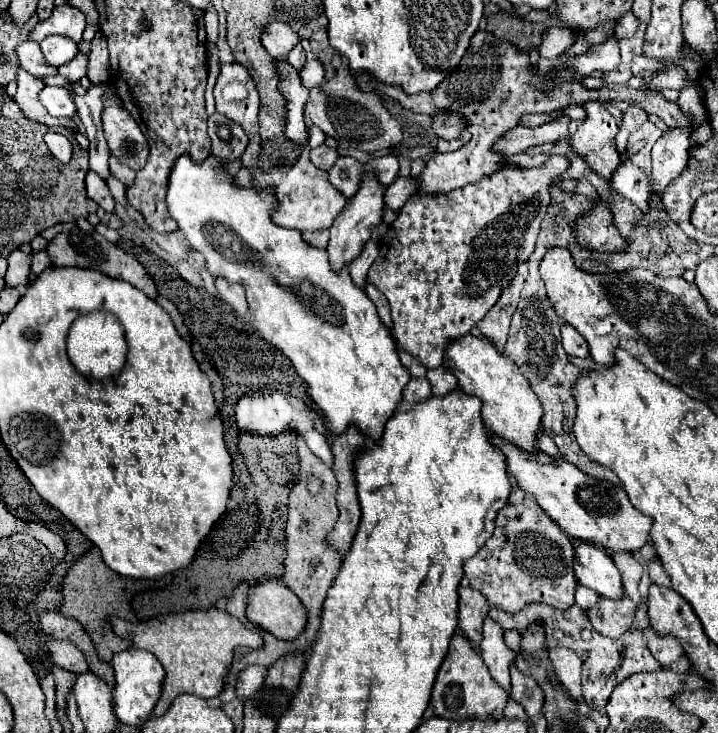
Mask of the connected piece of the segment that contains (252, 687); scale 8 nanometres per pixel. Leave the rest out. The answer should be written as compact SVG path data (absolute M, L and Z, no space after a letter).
M250 665L250 667L246 667L240 673L240 677L238 677L238 689L236 689L238 697L248 699L254 693L258 693L260 687L264 685L266 671L268 671L268 667L262 667L262 665Z

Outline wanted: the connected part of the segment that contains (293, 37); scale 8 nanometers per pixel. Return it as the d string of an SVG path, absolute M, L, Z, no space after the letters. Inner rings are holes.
M270 23L262 35L262 45L274 59L284 59L298 41L298 33L288 23Z

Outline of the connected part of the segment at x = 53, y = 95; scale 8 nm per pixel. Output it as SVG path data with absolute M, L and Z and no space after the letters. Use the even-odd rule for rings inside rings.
M44 87L40 93L42 105L48 109L54 117L74 117L76 105L72 101L72 95L64 87Z

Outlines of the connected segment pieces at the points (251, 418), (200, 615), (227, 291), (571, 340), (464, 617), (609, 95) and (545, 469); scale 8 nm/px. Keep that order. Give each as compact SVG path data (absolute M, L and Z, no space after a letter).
M268 389L262 390L260 393L244 395L236 405L236 421L238 421L238 427L242 431L254 433L254 435L268 435L268 437L274 437L274 435L284 433L284 431L296 431L300 437L304 437L310 451L316 457L320 457L328 467L332 467L334 455L332 455L330 447L326 445L326 437L316 429L316 425L312 422L311 413L310 409L294 407L279 391Z
M192 609L184 613L168 615L166 621L152 619L144 623L130 623L124 619L112 619L114 633L118 637L128 637L136 647L150 651L166 669L166 679L162 687L162 697L154 707L154 715L164 715L176 695L192 693L204 699L216 697L230 673L234 649L246 645L250 649L260 649L264 645L262 635L258 631L246 629L234 615L220 609Z
M218 277L216 279L216 289L220 293L220 297L230 305L234 307L234 311L242 317L246 311L248 311L248 303L246 303L246 295L244 295L244 287L238 285L238 283L232 283L228 285L228 281L224 277Z
M568 323L562 325L562 345L568 355L574 355L574 357L588 357L590 355L586 339Z
M460 587L460 601L458 601L458 629L460 633L480 651L482 639L482 623L488 613L488 601L474 591L472 587Z
M478 31L466 55L462 57L458 69L446 77L434 91L430 93L418 93L418 95L406 95L400 87L384 85L380 81L372 81L366 85L368 91L376 95L386 95L394 101L398 101L404 109L412 113L422 113L422 115L434 115L436 111L442 109L442 105L462 105L460 111L466 117L466 121L474 121L474 137L466 143L464 149L458 149L454 153L438 153L434 159L426 165L422 175L418 177L420 183L420 193L448 193L452 189L464 187L468 183L478 181L484 175L492 175L498 171L500 165L506 163L506 157L496 153L492 149L494 141L500 139L506 131L514 129L520 125L520 117L528 113L550 113L558 107L568 107L568 105L582 105L586 101L604 101L604 99L630 99L630 103L638 103L644 107L648 113L658 115L668 127L672 129L692 129L694 121L688 119L688 115L680 109L678 103L670 103L662 97L658 91L640 91L640 89L630 89L626 85L608 85L596 91L588 91L582 87L578 81L562 81L556 87L552 85L550 91L540 91L538 85L542 87L544 77L532 73L528 69L528 53L518 51L510 43L504 43L496 39L492 33Z
M492 435L492 443L506 455L508 471L518 479L520 489L534 495L538 505L568 537L586 543L598 543L604 549L614 549L614 553L634 553L646 545L652 527L652 517L640 513L630 503L628 493L620 485L592 479L576 465L564 459L552 459L546 453L530 455L520 447L500 439L498 435Z

